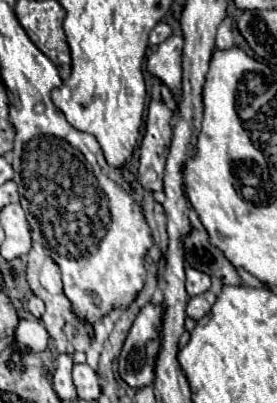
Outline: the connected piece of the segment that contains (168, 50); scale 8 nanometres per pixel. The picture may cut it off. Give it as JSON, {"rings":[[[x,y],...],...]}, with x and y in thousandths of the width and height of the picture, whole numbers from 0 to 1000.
{"rings":[[[617,87],[531,141],[531,161],[523,161],[538,181],[552,181],[567,196],[581,196],[610,216],[632,251],[653,246],[661,112],[664,97],[653,87]]]}

